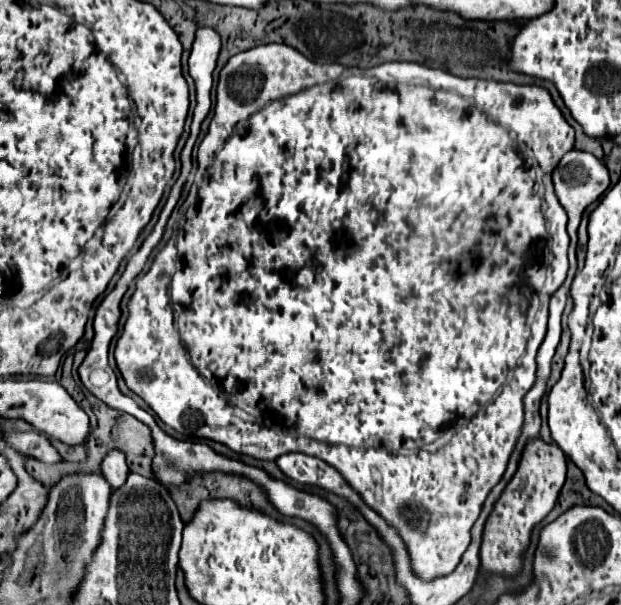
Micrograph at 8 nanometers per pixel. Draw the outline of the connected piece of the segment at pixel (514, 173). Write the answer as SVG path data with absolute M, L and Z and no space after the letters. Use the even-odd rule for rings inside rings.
M285 44L255 46L251 50L235 54L233 58L229 58L229 62L223 66L223 70L219 74L215 114L213 114L213 120L209 125L209 132L203 138L203 144L199 146L199 160L213 162L213 164L209 164L209 168L205 170L203 184L199 186L199 192L197 192L197 204L187 210L185 222L181 228L181 236L173 244L169 242L157 254L155 264L151 266L151 270L145 276L138 276L134 280L135 294L129 300L129 320L125 324L123 336L117 340L117 346L115 346L115 362L117 362L117 368L119 368L127 388L131 392L135 392L137 396L141 396L167 426L171 426L177 434L181 434L185 438L215 440L215 442L229 446L231 450L235 450L239 454L247 454L247 456L253 456L259 460L277 460L279 456L289 454L289 452L303 452L303 454L317 456L317 458L325 460L327 464L331 464L333 468L337 468L343 474L343 478L363 496L363 500L367 500L367 504L371 504L371 508L375 508L391 526L397 528L399 534L403 534L409 554L411 554L411 560L413 560L413 570L423 580L445 576L445 574L453 572L471 542L471 526L475 524L487 494L501 480L501 476L507 468L507 460L511 456L511 450L515 446L515 440L521 432L523 396L527 394L527 390L533 386L536 379L535 358L547 331L549 296L563 284L569 269L570 238L566 229L568 217L555 195L552 171L559 164L559 160L569 150L573 150L573 144L575 144L575 130L567 124L561 110L551 100L549 90L545 90L541 86L519 86L519 84L503 84L503 82L493 82L493 80L459 80L457 76L451 76L443 70L433 70L433 68L421 66L417 62L385 62L385 64L373 68L347 67L341 64L315 64L315 62L307 60L301 52L297 52L295 48L285 46ZM169 250L177 250L177 252L173 252L177 256L175 260L169 260Z

